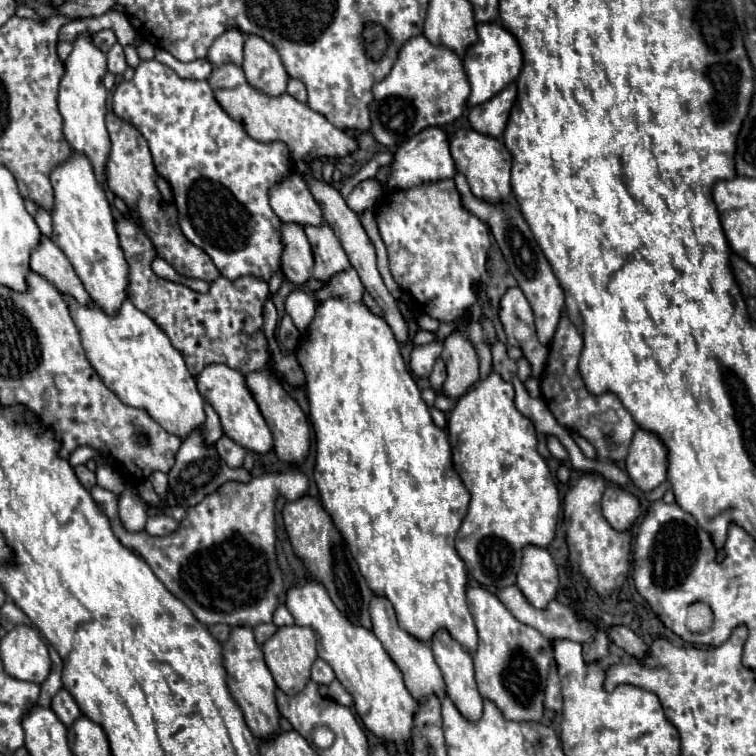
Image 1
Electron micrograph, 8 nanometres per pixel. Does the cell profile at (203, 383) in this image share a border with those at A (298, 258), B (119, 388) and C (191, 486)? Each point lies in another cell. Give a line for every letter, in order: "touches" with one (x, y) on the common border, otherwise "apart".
A: apart
B: touches (198, 390)
C: touches (216, 414)

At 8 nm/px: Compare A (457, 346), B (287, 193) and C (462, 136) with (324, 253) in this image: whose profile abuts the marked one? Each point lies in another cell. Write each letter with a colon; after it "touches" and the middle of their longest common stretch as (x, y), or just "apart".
A: apart
B: touches (313, 225)
C: apart

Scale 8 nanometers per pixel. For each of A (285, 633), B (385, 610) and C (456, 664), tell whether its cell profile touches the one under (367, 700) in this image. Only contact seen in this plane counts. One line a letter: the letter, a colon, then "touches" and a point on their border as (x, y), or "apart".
A: touches (312, 632)
B: touches (394, 664)
C: apart

